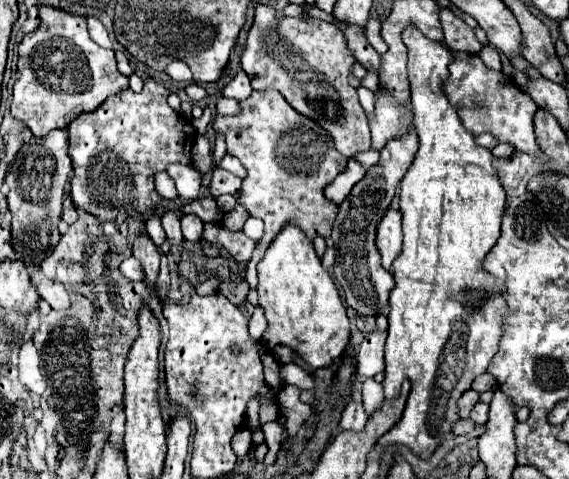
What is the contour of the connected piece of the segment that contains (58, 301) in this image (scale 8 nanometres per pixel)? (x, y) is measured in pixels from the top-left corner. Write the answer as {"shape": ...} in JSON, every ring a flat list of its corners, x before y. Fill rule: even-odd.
{"shape":[[42,279,38,285,38,295,48,301,52,309,68,309,70,299,64,285,58,279]]}

